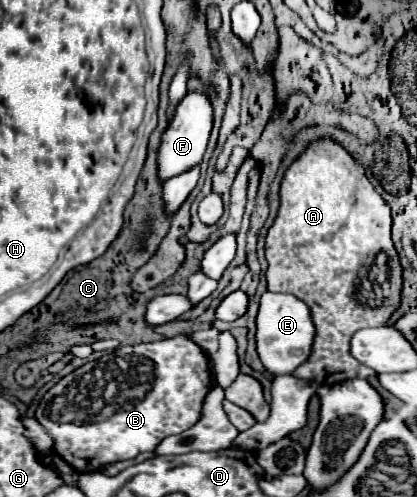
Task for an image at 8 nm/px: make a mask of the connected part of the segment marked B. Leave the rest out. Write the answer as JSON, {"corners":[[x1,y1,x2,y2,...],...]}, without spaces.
{"corners":[[182,333,182,335,176,335,172,339,162,339,158,343,142,343,142,345,124,345,124,347,118,347,116,351,112,351,110,355,102,355,100,359,96,361,88,361,84,367,76,369,74,373,66,375,64,379,60,379,40,401,38,409,36,409,36,419,38,423,54,437,54,451,58,455,62,455,62,459,66,463,70,463,76,471,80,473,86,473,86,471,98,471,100,467,108,465,108,463,116,463,116,461,124,461,124,459,134,459,136,455,140,453,146,453,146,451,154,451,154,447,168,435,178,435,186,429,190,429,194,423,198,423,200,419,200,413,202,413,202,403,204,403,204,397,208,395,208,391,212,389,212,373,210,373,210,363,208,363,208,355,202,351,200,345,196,345,188,333]]}

